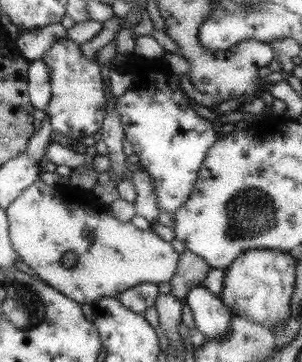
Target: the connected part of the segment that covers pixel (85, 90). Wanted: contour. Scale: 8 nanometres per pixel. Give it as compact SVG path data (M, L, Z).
M69 38L51 44L42 60L47 67L51 67L51 100L44 112L49 115L52 129L61 135L79 139L99 132L108 114L102 91L102 85L106 82L105 70L95 59L89 60L81 52L81 45Z

